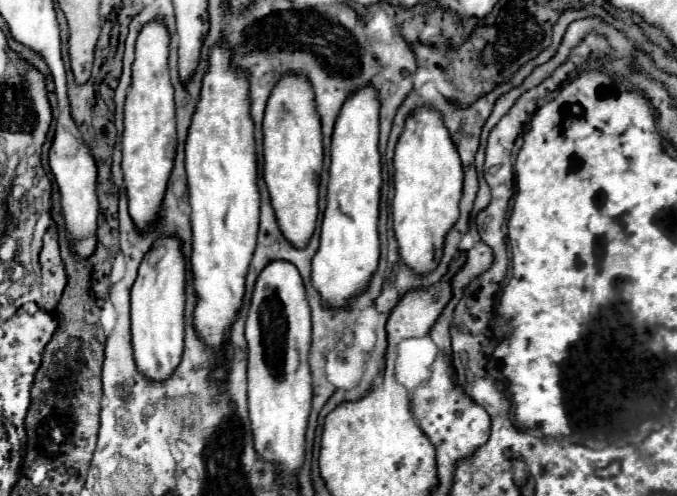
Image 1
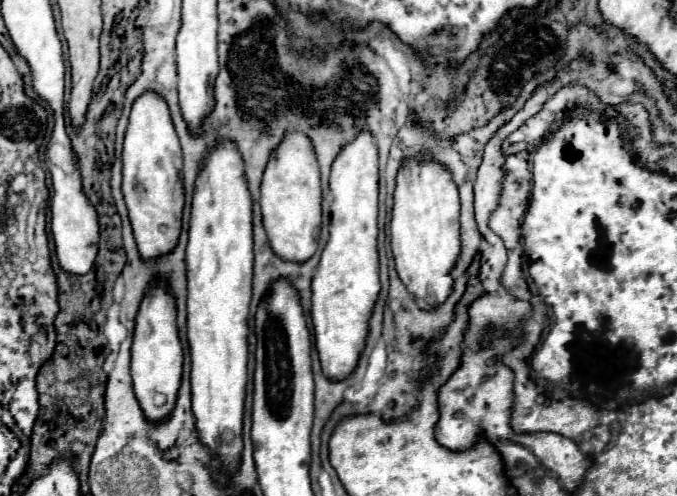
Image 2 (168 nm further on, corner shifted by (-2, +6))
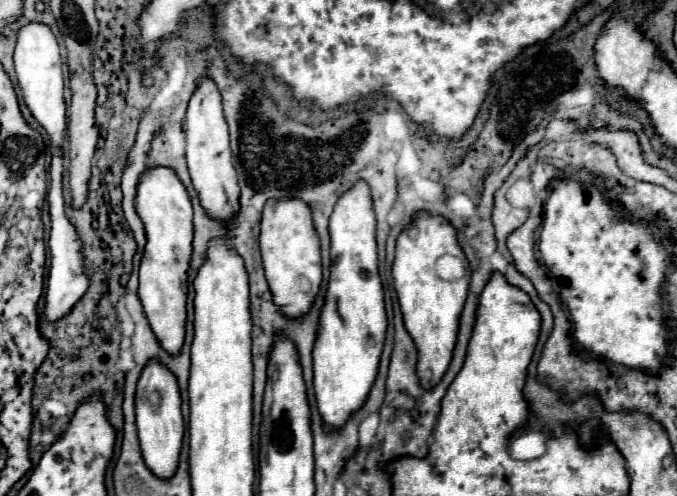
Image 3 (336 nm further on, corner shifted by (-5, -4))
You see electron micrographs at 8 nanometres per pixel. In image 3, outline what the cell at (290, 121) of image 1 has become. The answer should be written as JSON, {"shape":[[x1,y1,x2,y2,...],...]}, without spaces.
{"shape":[[300,199,268,201,260,221,260,253,270,295,284,315,306,315,320,291,320,241,312,223,310,207]]}

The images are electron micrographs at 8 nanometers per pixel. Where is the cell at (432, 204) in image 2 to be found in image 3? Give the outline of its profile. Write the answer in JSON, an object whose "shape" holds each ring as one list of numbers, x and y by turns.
{"shape":[[418,213,412,227,404,229,396,241,396,259,392,265,394,289,398,293,404,327,418,349,416,375,420,379,422,389,426,391,440,383,442,375,446,373,450,365,452,351,458,337,458,321,460,321,460,313,462,313,466,293,468,293,468,283,470,283,470,275,464,275,458,281,444,281,436,275,434,263,440,255,446,255,446,253,466,261,456,239,456,229,442,217]]}

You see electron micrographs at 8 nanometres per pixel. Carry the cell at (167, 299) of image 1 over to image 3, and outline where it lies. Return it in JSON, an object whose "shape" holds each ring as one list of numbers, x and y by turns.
{"shape":[[150,361,136,387,136,425,140,437,140,451,146,467,160,479,174,477,178,469,182,437,184,437,184,421,180,411,180,389,176,377,158,361]]}

